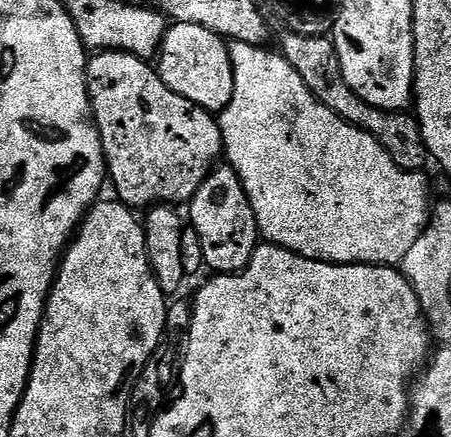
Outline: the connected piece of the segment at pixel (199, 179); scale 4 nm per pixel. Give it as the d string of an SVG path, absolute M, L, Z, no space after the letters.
M98 51L88 57L85 73L93 120L101 135L107 176L111 188L113 184L117 191L114 192L116 199L134 210L145 210L159 204L181 206L192 200L199 186L220 161L217 159L223 156L218 117L175 94L175 90L163 83L152 63L129 52Z

